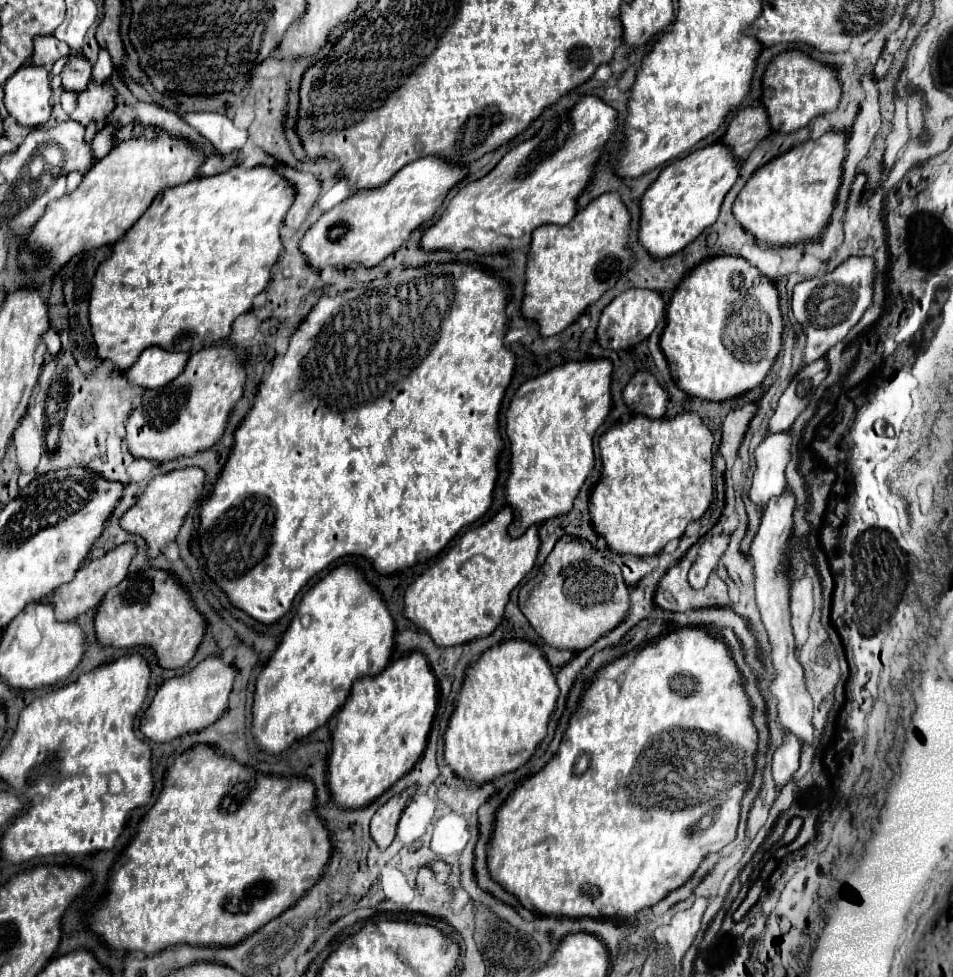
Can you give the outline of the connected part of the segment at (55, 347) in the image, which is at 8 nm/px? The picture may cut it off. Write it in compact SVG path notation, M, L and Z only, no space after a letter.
M50 328L46 334L44 334L44 342L48 346L48 354L50 356L56 356L60 352L60 336Z

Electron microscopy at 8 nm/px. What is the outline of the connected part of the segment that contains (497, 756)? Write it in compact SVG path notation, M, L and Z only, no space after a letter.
M506 640L490 650L486 650L468 670L456 700L454 714L450 718L448 730L444 734L444 762L452 772L468 780L474 786L484 786L498 776L514 772L522 768L532 754L536 752L538 744L546 738L546 728L550 716L556 710L558 700L558 684L552 668L548 666L540 648L526 640Z

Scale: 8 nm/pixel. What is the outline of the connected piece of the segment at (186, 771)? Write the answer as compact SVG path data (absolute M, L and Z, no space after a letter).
M196 744L194 748L180 754L172 768L168 768L164 778L164 790L158 796L152 810L142 818L136 836L132 838L130 846L122 852L122 856L114 862L110 870L110 894L100 904L100 908L90 910L90 928L106 940L108 946L114 950L140 950L144 954L156 954L168 946L174 944L216 944L216 946L228 946L238 944L240 940L254 934L258 928L262 928L272 918L280 916L284 910L294 906L324 874L332 852L332 834L324 826L322 818L316 814L316 788L314 782L302 776L270 776L256 772L254 768L238 764L234 758L228 758L220 754L210 744Z

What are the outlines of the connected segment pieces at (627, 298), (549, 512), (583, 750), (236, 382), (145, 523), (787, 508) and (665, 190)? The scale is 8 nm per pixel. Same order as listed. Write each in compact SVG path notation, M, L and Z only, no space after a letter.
M626 290L620 296L616 296L602 312L600 324L598 324L598 342L602 348L612 348L612 350L628 350L648 338L658 322L666 316L666 302L662 294L654 290Z
M572 360L560 364L538 378L524 382L514 394L506 410L506 434L510 438L510 478L506 480L506 502L514 508L514 522L510 536L522 536L532 524L540 524L548 518L566 514L572 510L572 502L582 488L586 476L594 468L592 438L598 426L608 418L612 410L612 362L600 360Z
M686 626L686 628L676 628L672 632L668 632L666 636L662 636L660 640L652 642L652 644L646 644L644 648L636 648L632 650L630 654L606 664L604 668L600 668L596 672L596 676L590 680L580 704L578 704L578 710L572 714L570 718L570 724L568 724L568 730L564 734L564 740L556 752L556 756L540 770L536 772L532 778L528 778L522 786L518 786L510 796L508 800L502 804L502 808L496 812L496 824L494 824L494 834L492 834L492 842L490 842L490 850L488 850L488 868L490 868L490 874L492 878L504 886L508 892L516 894L522 902L522 906L530 912L538 912L540 916L568 916L568 918L612 918L612 916L620 916L620 918L630 918L630 916L636 916L642 908L650 908L654 904L658 904L662 898L666 898L672 890L684 886L690 876L698 870L700 862L712 854L712 852L718 852L722 850L726 844L730 844L734 838L736 838L736 828L738 828L738 820L740 820L740 804L742 804L742 798L746 794L746 790L750 788L752 784L752 778L754 778L754 768L756 768L756 750L758 750L758 730L754 728L752 724L752 704L750 704L750 698L746 696L746 690L744 690L744 680L742 680L742 674L736 666L736 662L732 660L732 652L728 648L728 644L724 642L724 638L720 634L710 634L706 628L702 626Z
M220 342L192 354L178 378L162 390L146 390L142 404L130 414L126 422L130 452L136 458L166 462L180 456L192 456L196 450L218 444L224 436L230 412L242 398L244 382L246 366L234 344Z
M178 468L164 476L156 476L140 496L140 500L122 518L122 528L130 534L140 534L148 542L148 556L160 556L160 548L176 540L192 506L200 500L206 472L202 468Z
M784 490L778 500L770 500L762 510L760 528L752 540L750 556L754 562L756 572L756 602L762 614L762 624L768 632L772 642L772 664L776 668L776 678L770 684L772 694L778 698L778 720L786 732L798 738L800 744L814 744L814 726L812 726L812 712L814 704L804 686L804 670L796 658L794 634L790 628L790 610L788 610L788 586L786 580L778 576L778 566L782 564L782 548L792 528L792 512L794 512L794 494L792 490Z
M722 142L698 148L682 160L666 166L640 200L642 218L638 234L644 248L652 256L670 256L686 248L700 236L700 232L716 222L726 194L740 176L740 160L732 154L730 146Z

